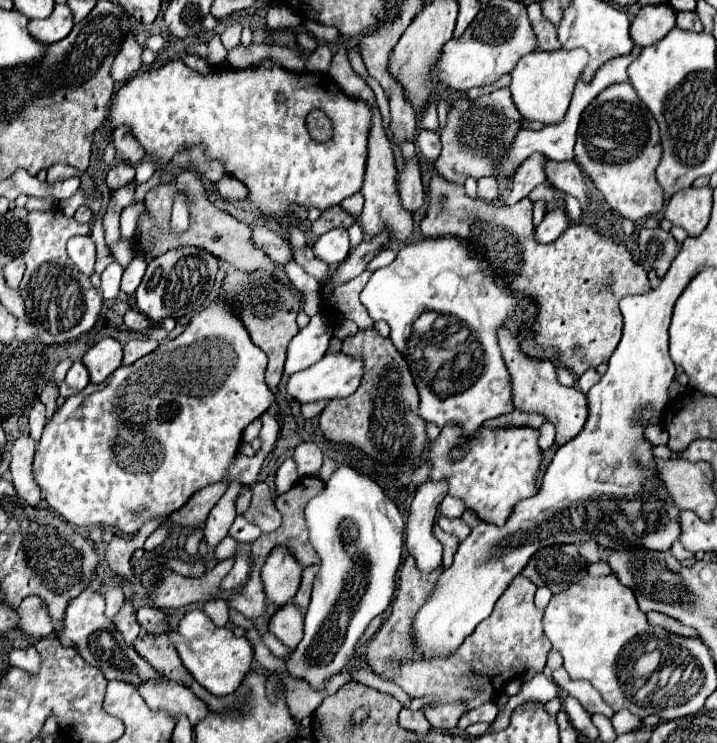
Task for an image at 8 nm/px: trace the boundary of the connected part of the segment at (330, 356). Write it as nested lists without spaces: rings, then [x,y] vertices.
[[[325,353],[315,365],[297,371],[287,381],[287,393],[301,403],[311,403],[319,399],[335,399],[335,397],[349,397],[361,383],[363,375],[363,361],[359,357],[349,357],[339,353]]]

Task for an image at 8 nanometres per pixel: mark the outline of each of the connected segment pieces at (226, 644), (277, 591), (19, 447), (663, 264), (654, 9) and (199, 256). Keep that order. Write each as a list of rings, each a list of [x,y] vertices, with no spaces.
[[[191,611],[179,621],[177,629],[177,653],[189,673],[203,685],[211,695],[227,695],[233,693],[245,673],[251,669],[253,647],[247,637],[237,637],[229,627],[215,627],[213,621],[203,611]]]
[[[277,547],[267,557],[261,569],[267,603],[273,603],[275,607],[283,607],[285,603],[289,603],[299,589],[301,571],[303,567],[297,563],[291,551],[287,551],[285,547]]]
[[[19,437],[11,449],[11,465],[9,465],[15,491],[29,505],[37,505],[41,501],[39,485],[33,479],[33,455],[35,455],[35,441],[31,437]]]
[[[641,229],[639,235],[639,263],[645,269],[655,269],[657,277],[663,277],[679,253],[679,243],[673,239],[669,231],[657,229]]]
[[[667,3],[641,7],[631,23],[631,39],[639,47],[647,47],[663,39],[675,27],[675,11]]]
[[[179,247],[167,251],[149,263],[143,281],[135,291],[135,305],[143,315],[147,315],[155,323],[161,323],[167,317],[181,319],[193,315],[203,307],[209,291],[213,289],[217,271],[219,261],[199,247]]]

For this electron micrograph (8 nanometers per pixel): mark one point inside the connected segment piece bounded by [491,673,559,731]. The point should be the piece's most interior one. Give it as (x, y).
(539, 688)

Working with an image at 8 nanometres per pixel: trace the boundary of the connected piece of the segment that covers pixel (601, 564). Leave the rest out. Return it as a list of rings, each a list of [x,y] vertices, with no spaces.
[[[597,561],[597,563],[589,563],[587,565],[587,573],[593,577],[601,577],[601,575],[611,575],[611,567],[607,567],[605,561]]]

